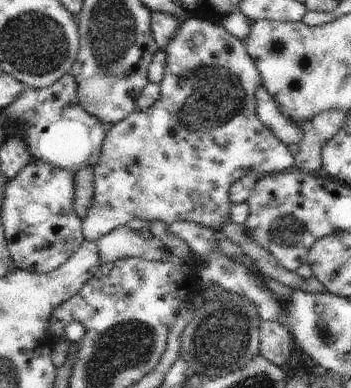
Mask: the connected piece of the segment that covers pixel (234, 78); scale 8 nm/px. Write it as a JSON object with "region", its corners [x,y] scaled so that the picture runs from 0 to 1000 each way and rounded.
{"region":[[[550,44],[533,46],[501,80],[501,93],[479,111],[473,131],[470,193],[456,222],[456,242],[444,263],[416,284],[385,281],[353,309],[319,322],[296,353],[291,392],[282,415],[268,430],[268,505],[262,526],[248,541],[245,557],[234,564],[234,598],[242,619],[282,621],[296,606],[339,582],[370,575],[373,567],[399,564],[416,572],[453,567],[479,582],[513,570],[556,572],[584,585],[601,588],[624,601],[638,577],[655,575],[655,544],[667,523],[655,510],[655,482],[678,461],[704,448],[758,451],[792,446],[806,436],[829,433],[838,425],[838,399],[823,392],[812,374],[789,351],[738,312],[729,289],[729,240],[746,219],[746,193],[726,168],[721,149],[704,137],[701,116],[681,98],[658,90],[630,59],[607,46]]]}

